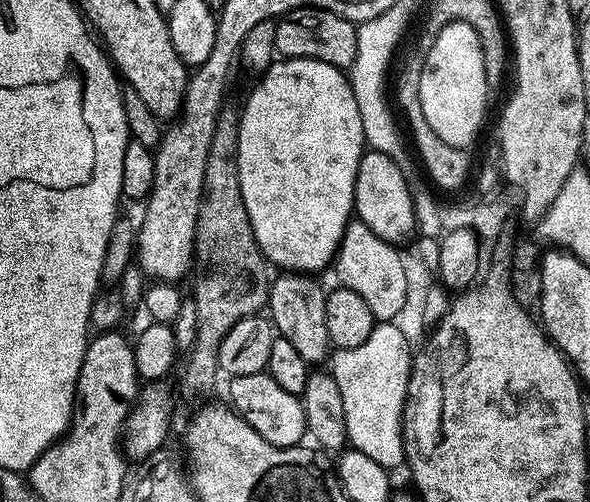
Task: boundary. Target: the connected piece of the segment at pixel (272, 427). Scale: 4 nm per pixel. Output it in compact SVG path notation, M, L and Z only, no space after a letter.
M258 371L252 375L236 375L227 387L226 402L244 419L265 441L278 447L298 447L307 435L307 422L302 398L286 389L281 389L277 381L266 371Z

